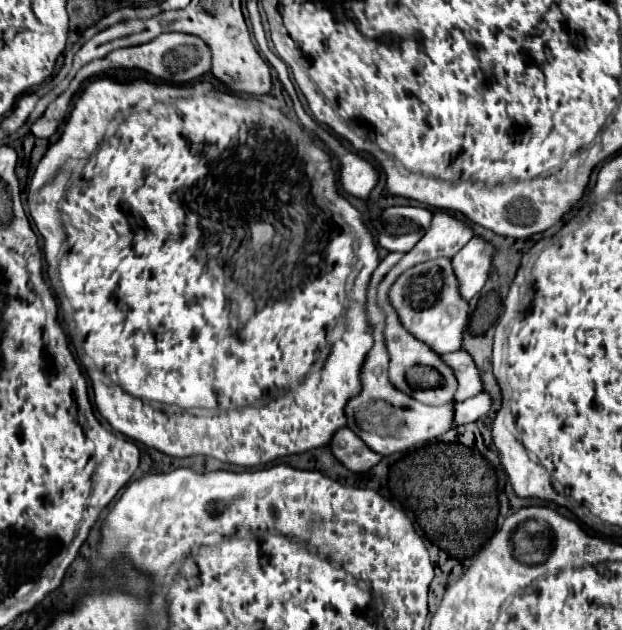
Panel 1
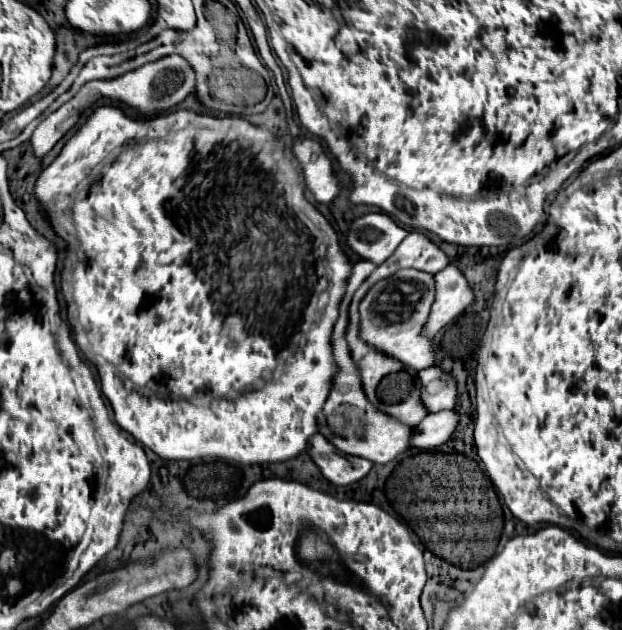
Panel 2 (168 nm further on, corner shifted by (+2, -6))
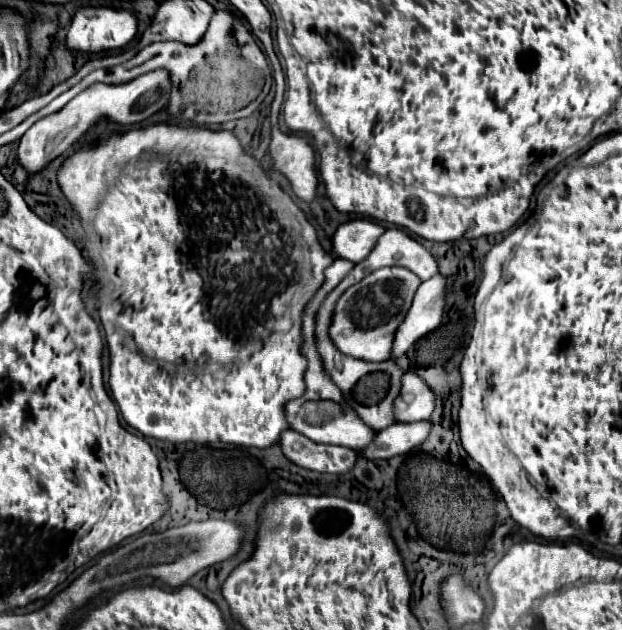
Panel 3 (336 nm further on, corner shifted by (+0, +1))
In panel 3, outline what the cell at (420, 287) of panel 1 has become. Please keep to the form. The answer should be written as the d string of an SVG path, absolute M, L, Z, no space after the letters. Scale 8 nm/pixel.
M403 267L377 269L351 285L337 299L329 325L329 337L337 351L369 363L387 361L389 345L393 345L393 331L397 331L397 325L405 319L405 311L409 311L409 303L419 285L421 281Z

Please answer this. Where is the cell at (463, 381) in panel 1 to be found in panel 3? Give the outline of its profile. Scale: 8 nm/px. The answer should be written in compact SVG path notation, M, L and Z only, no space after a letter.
M413 373L401 377L401 393L393 401L395 423L413 423L429 419L435 407L435 393Z

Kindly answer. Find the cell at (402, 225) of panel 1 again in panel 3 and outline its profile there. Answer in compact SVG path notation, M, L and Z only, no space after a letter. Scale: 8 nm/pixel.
M353 219L343 223L333 235L331 255L351 263L361 263L361 259L365 259L365 255L373 249L373 243L379 239L381 231L385 229L369 219Z

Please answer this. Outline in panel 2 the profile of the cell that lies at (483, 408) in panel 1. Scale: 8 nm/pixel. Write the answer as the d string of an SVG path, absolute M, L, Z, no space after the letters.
M443 410L429 414L417 428L415 438L411 438L411 444L421 450L433 450L439 448L449 440L449 436L455 432L459 424L459 414L455 410Z

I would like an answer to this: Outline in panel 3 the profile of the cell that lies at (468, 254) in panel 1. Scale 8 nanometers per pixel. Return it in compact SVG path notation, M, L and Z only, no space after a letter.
M435 275L433 279L423 281L419 285L405 319L395 331L389 361L399 359L417 339L435 331L441 323L443 307L445 307L445 277Z

